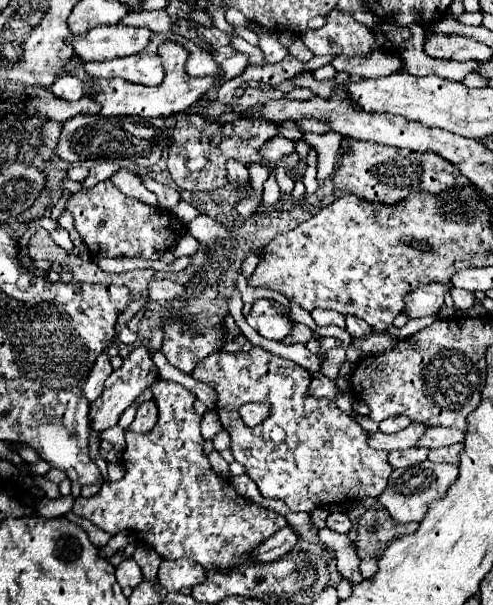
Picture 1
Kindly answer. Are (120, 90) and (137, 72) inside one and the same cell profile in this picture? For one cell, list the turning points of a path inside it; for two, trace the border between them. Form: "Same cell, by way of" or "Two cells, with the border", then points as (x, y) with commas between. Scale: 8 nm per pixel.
Two cells, with the border (94, 80), (117, 77), (130, 83), (158, 86), (164, 80), (165, 73), (157, 48), (161, 45), (161, 42), (169, 40), (180, 41)

